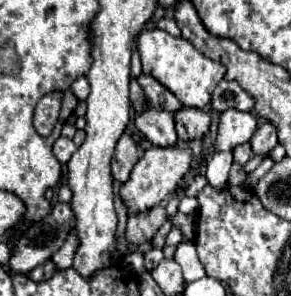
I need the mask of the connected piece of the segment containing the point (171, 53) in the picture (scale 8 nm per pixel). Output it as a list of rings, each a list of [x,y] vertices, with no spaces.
[[[160,28],[144,30],[140,34],[138,52],[142,60],[142,72],[166,86],[186,108],[204,108],[210,102],[216,84],[224,78],[224,66],[220,62],[206,58],[188,40],[174,38]]]

